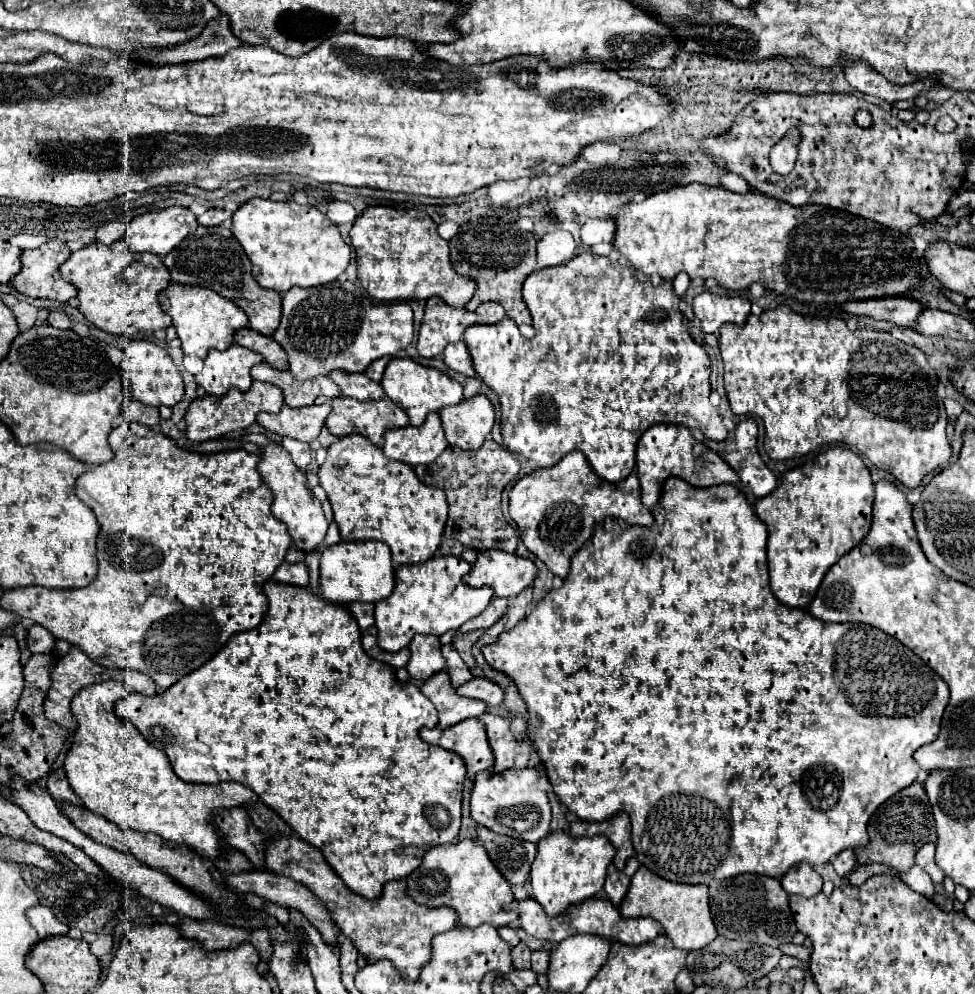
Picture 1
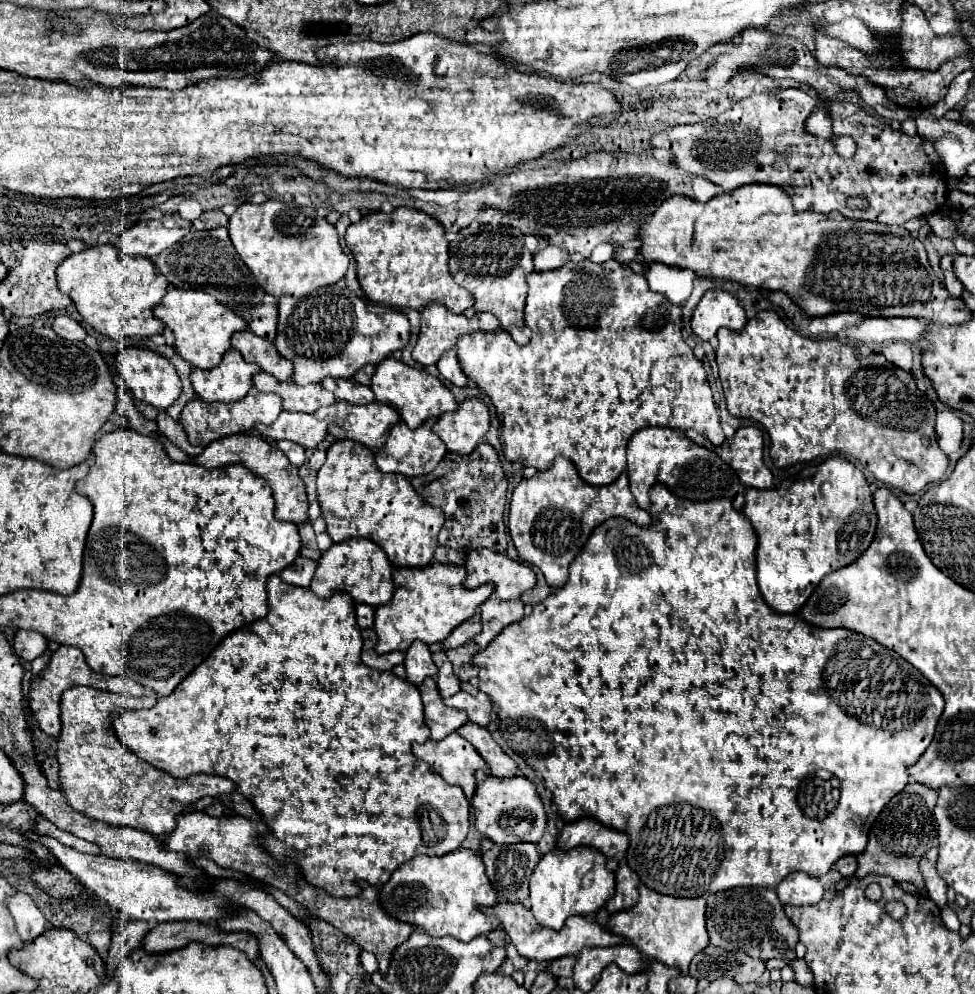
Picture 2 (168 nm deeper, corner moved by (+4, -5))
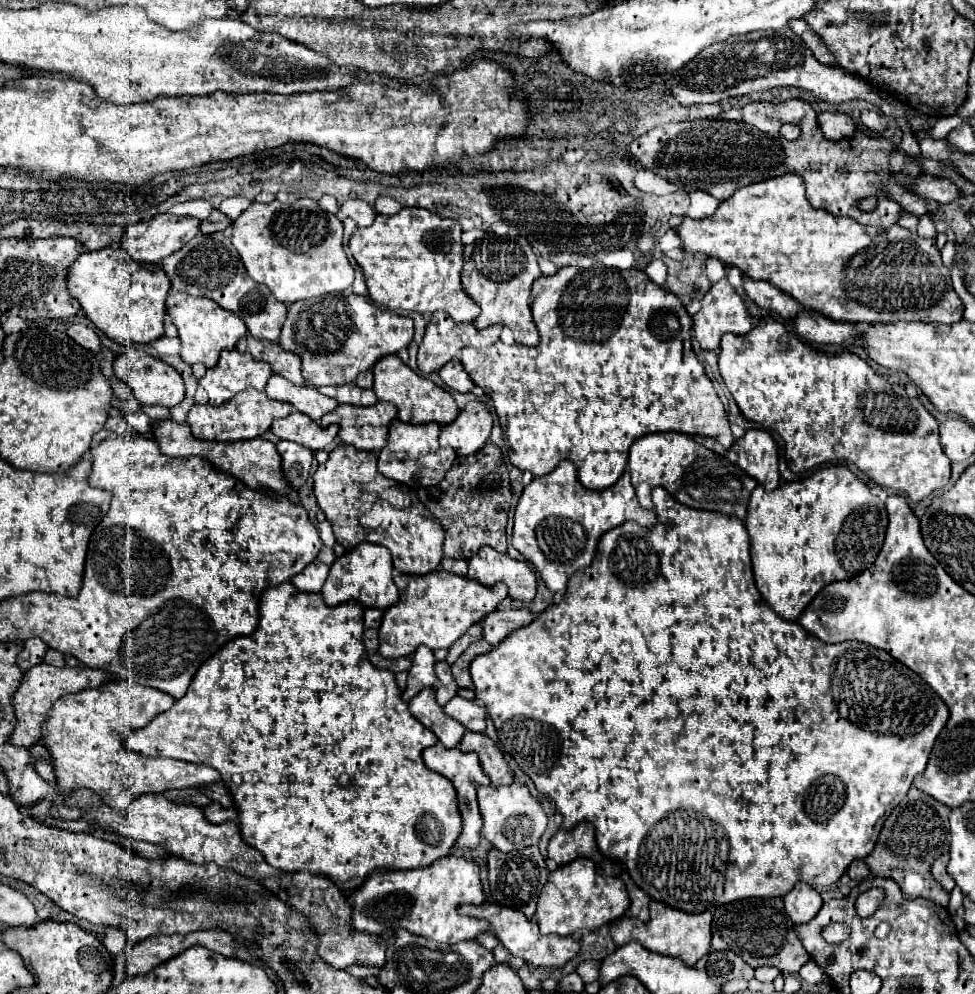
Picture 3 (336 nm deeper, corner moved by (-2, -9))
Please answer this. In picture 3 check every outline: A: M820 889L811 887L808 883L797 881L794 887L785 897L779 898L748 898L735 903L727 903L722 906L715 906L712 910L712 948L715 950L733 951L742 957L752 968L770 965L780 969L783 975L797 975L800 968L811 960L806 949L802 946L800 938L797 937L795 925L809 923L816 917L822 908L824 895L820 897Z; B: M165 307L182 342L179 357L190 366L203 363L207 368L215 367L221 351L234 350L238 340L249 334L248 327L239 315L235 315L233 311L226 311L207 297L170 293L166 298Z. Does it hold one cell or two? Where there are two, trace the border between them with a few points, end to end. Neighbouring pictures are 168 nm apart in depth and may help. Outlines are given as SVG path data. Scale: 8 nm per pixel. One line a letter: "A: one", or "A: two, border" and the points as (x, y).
A: two, border (783, 898), (784, 910), (794, 926)
B: one

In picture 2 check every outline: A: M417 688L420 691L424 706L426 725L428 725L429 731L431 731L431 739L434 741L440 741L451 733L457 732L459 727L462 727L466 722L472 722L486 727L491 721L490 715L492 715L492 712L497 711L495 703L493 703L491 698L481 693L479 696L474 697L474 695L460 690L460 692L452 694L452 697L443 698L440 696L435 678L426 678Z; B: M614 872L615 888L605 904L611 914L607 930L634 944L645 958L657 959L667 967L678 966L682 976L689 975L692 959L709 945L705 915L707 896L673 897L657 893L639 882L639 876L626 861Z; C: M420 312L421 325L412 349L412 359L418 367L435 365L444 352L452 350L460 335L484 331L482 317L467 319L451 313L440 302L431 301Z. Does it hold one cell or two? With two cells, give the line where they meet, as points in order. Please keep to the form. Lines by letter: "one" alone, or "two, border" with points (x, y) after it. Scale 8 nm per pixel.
A: two, border (443, 698), (442, 700), (449, 706), (460, 708), (467, 715), (468, 721)
B: two, border (639, 882), (637, 885), (638, 897), (636, 902), (625, 909), (611, 914)
C: one

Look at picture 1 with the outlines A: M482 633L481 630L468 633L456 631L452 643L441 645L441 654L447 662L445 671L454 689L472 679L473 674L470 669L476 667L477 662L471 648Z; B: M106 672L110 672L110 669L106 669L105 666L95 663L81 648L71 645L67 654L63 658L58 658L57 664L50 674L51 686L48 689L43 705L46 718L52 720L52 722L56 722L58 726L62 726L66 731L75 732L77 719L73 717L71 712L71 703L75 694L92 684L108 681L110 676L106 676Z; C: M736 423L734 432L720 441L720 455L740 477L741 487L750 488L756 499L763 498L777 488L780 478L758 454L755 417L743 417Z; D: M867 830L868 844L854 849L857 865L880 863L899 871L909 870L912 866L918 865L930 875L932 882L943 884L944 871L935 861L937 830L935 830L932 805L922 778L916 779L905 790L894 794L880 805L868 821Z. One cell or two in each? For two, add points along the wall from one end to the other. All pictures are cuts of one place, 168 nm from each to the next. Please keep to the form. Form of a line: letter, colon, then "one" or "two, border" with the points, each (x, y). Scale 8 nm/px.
A: two, border (450, 643), (459, 656), (469, 669)
B: one
C: one
D: two, border (934, 843), (925, 843), (916, 852), (914, 857), (915, 864)

